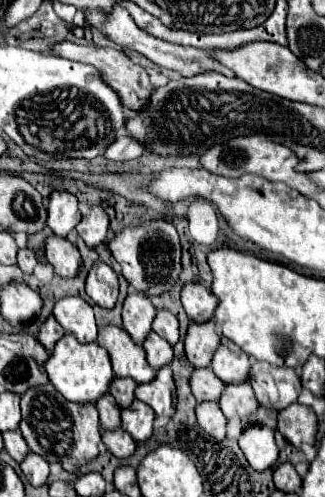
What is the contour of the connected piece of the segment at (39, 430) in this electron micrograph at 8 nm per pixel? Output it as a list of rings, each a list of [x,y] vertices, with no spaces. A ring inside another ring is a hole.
[[[53,384],[29,388],[21,396],[21,434],[31,448],[31,452],[45,458],[49,464],[59,462],[63,470],[77,474],[81,466],[95,460],[99,456],[101,444],[101,426],[97,408],[93,404],[75,404],[65,400]]]

